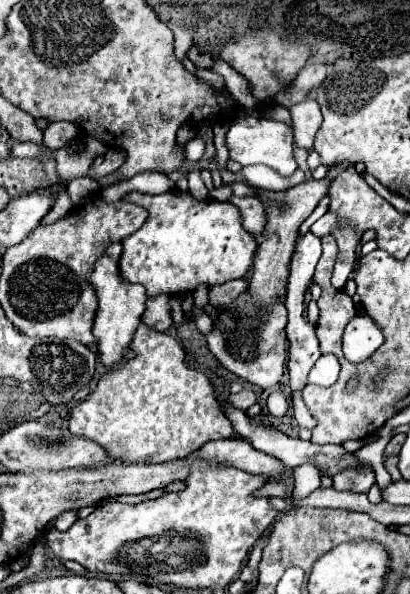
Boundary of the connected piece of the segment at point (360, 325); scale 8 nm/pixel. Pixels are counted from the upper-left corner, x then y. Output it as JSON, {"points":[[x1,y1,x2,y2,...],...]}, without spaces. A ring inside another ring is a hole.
{"points":[[358,314,344,330,344,356,350,362,362,362,384,344,380,326,366,314]]}

